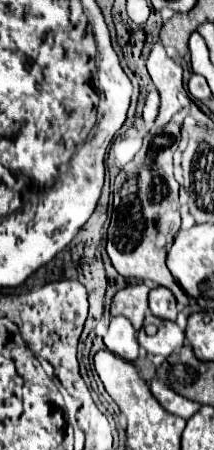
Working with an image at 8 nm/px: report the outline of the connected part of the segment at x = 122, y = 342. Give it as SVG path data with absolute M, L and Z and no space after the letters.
M113 317L109 323L109 331L103 337L103 341L111 353L115 353L117 357L123 357L127 361L135 361L139 355L137 331L131 327L129 319Z

